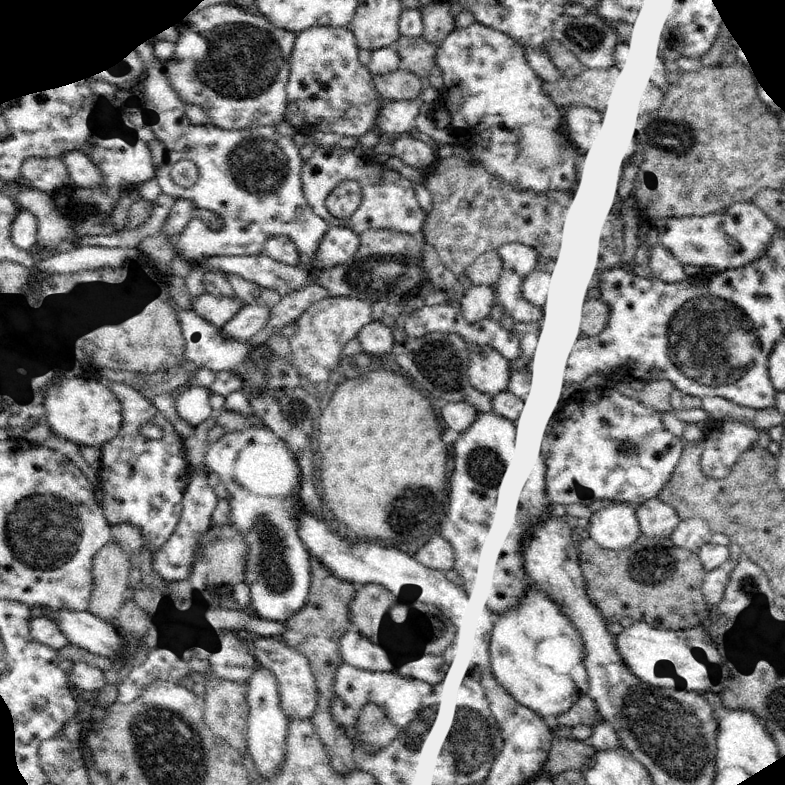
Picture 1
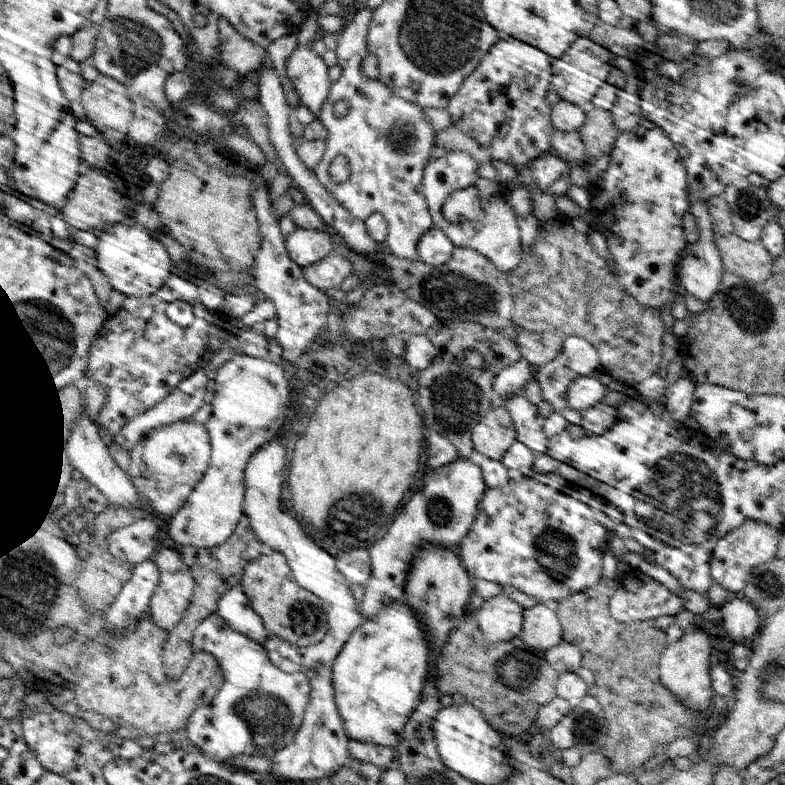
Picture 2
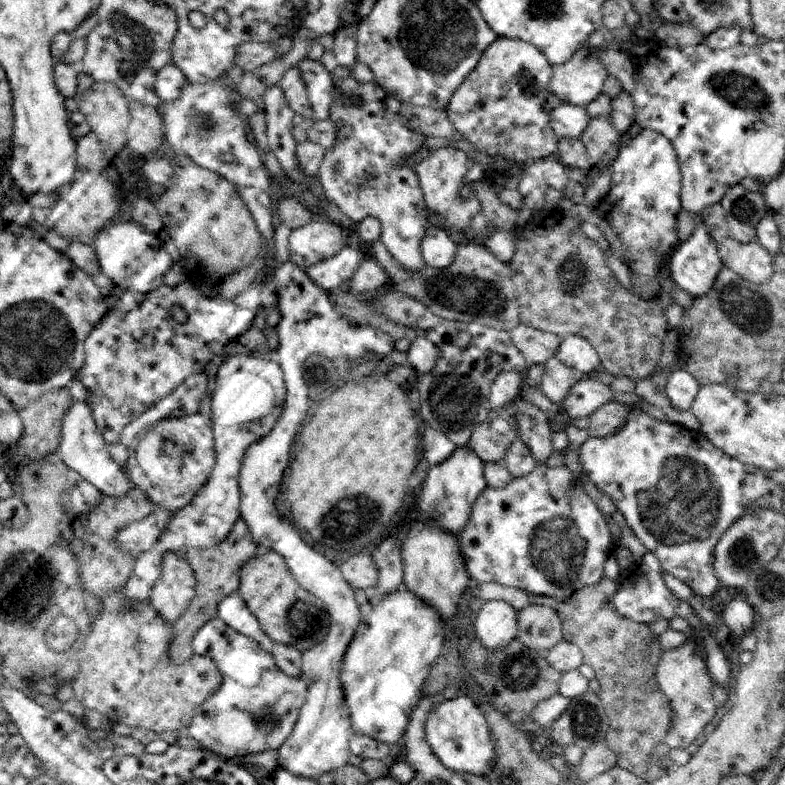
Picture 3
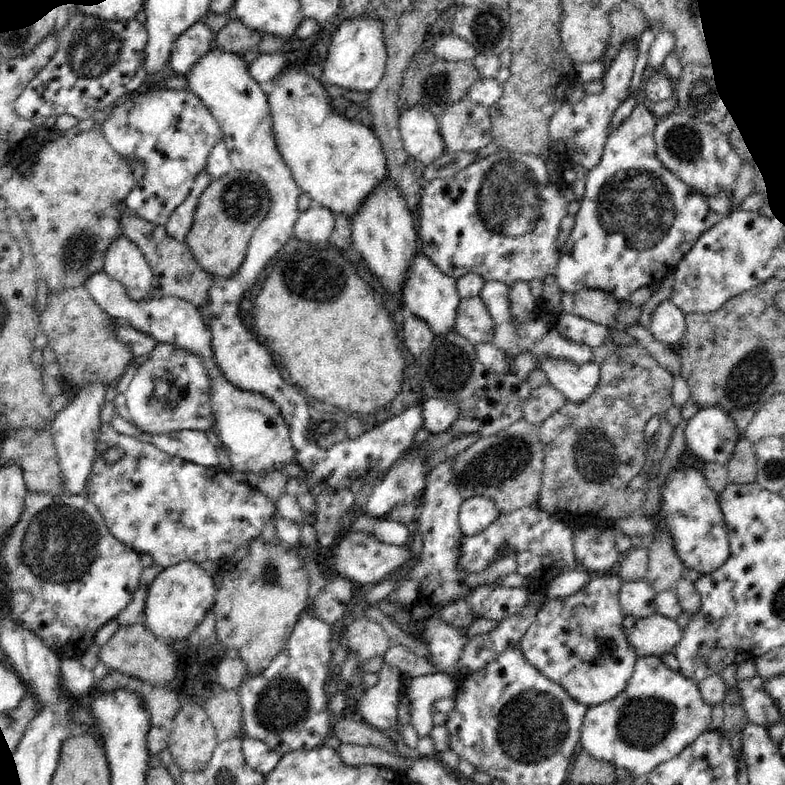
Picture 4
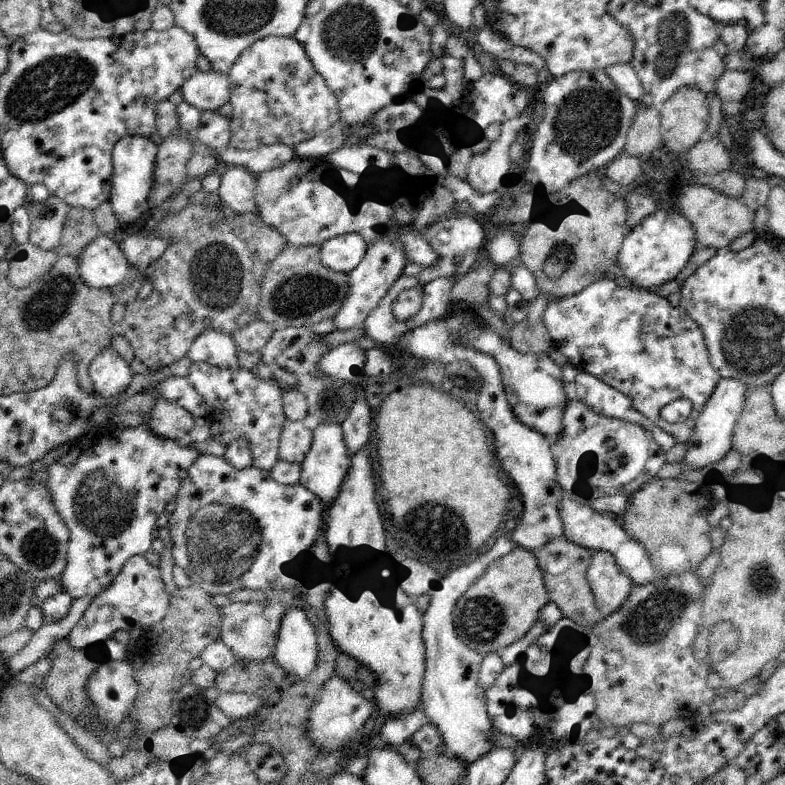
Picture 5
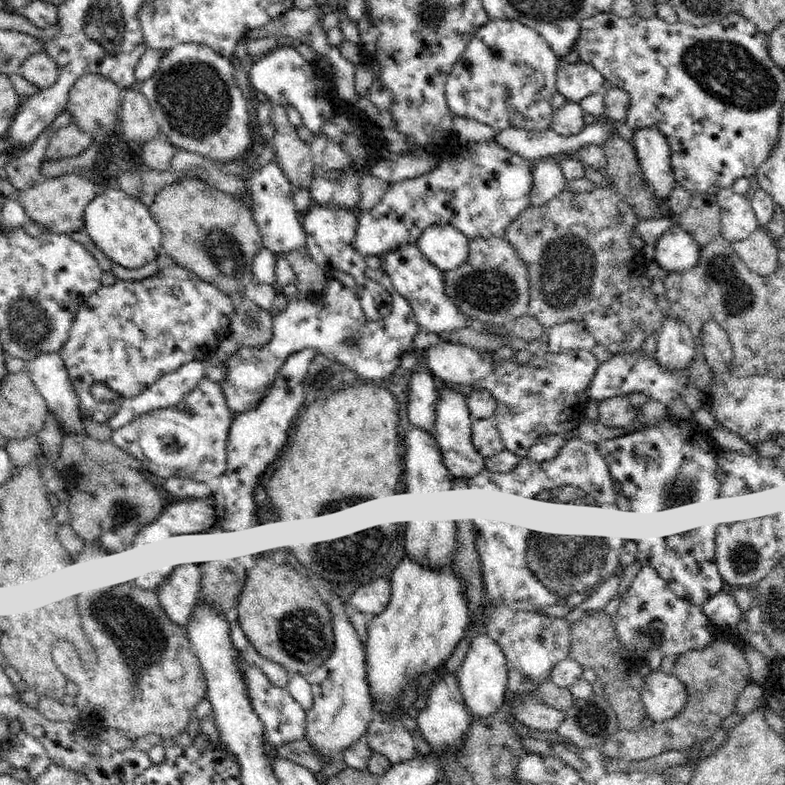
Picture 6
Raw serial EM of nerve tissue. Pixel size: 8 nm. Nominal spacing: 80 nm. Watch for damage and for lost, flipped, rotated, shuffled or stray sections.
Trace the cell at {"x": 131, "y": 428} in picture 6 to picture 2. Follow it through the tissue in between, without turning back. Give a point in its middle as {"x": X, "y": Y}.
{"x": 176, "y": 456}

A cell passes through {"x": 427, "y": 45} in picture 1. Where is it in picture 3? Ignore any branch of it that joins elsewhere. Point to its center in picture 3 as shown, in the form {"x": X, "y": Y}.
{"x": 602, "y": 140}

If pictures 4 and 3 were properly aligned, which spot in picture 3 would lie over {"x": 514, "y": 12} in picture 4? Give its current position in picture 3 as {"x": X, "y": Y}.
{"x": 616, "y": 724}

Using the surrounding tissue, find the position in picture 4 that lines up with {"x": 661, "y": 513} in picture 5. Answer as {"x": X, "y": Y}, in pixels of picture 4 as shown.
{"x": 99, "y": 352}

